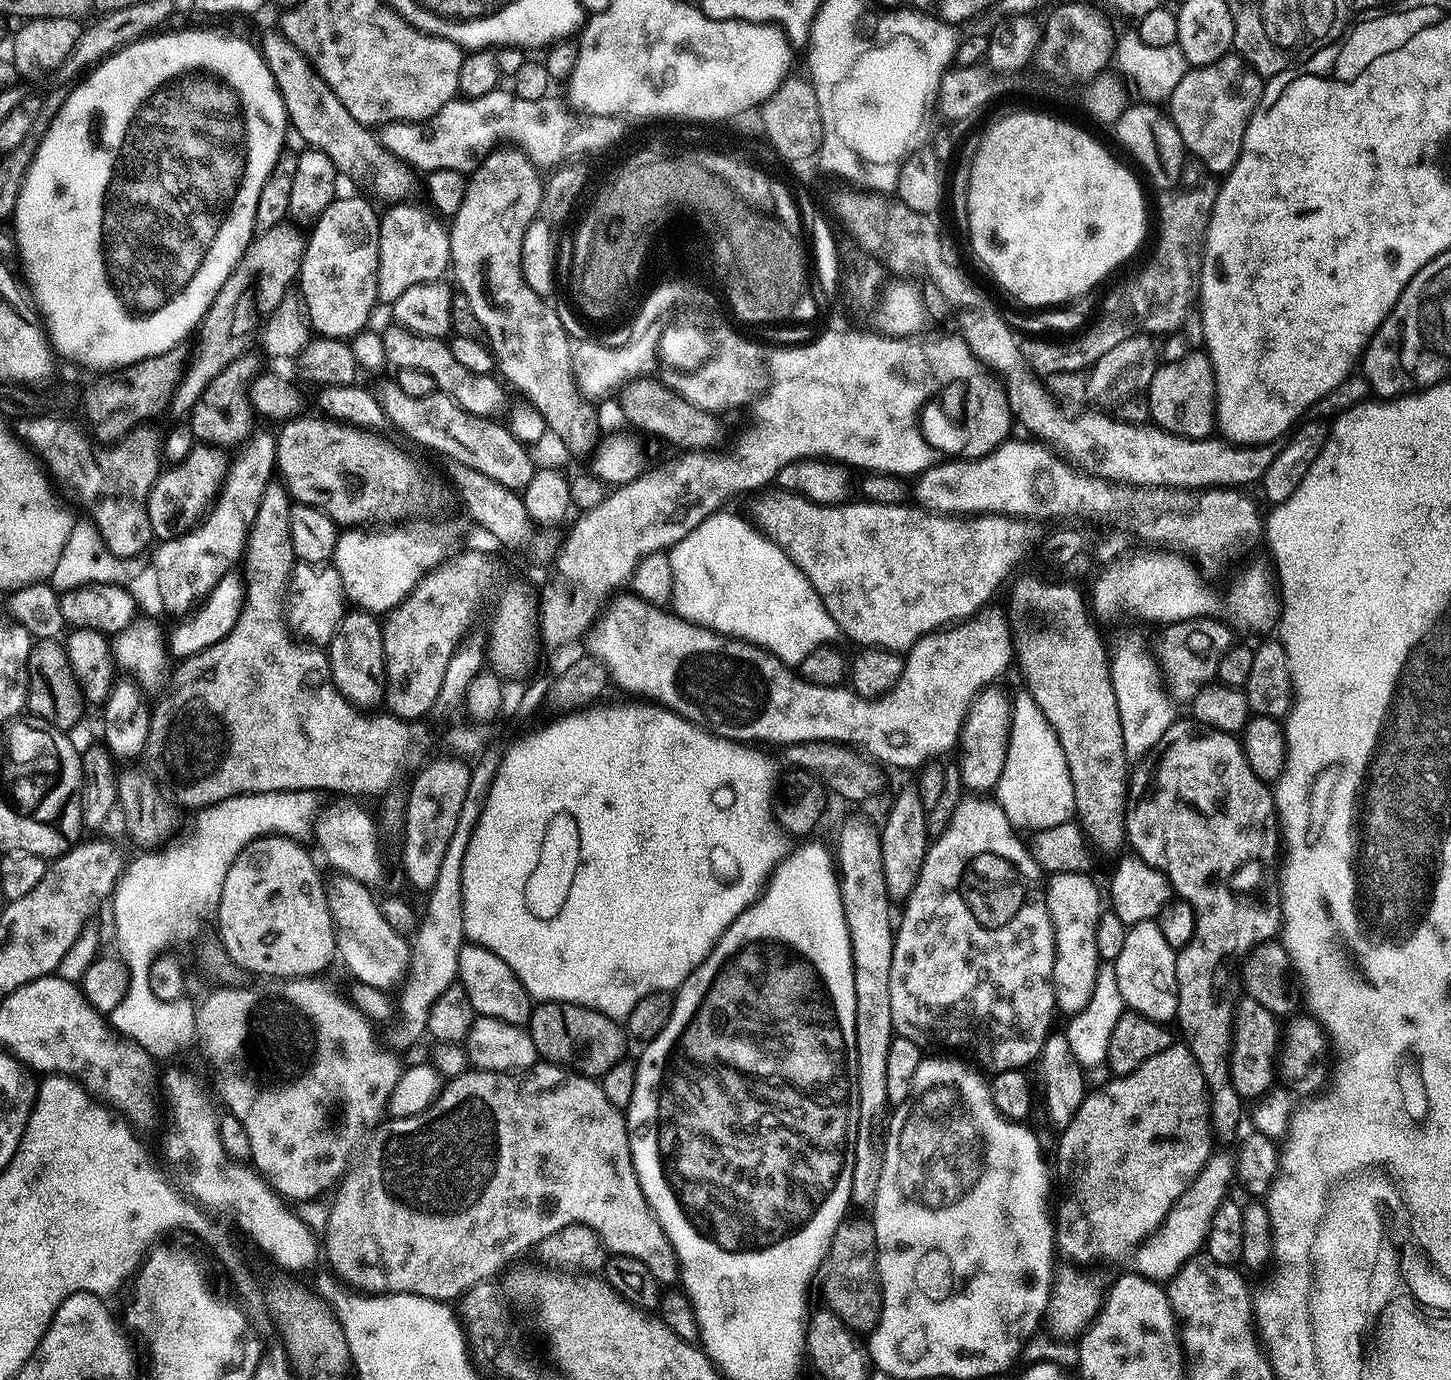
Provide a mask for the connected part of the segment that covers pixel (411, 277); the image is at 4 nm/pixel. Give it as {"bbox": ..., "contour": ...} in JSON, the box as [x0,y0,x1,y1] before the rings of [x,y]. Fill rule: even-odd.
{"bbox":[376,202,450,302],"contour":[[[401,202],[398,204],[393,204],[387,209],[389,211],[388,213],[383,213],[383,215],[380,216],[380,233],[378,234],[378,274],[376,275],[376,295],[381,301],[385,300],[385,302],[391,302],[397,300],[398,298],[402,298],[402,294],[405,292],[405,290],[410,290],[410,286],[429,284],[430,282],[439,280],[445,275],[443,272],[447,273],[450,268],[450,242],[448,241],[448,228],[445,227],[445,225],[440,225],[439,222],[441,223],[441,221],[437,219],[435,215],[429,214],[427,211],[425,211],[426,213],[424,213],[418,205],[412,203],[413,202]]]}

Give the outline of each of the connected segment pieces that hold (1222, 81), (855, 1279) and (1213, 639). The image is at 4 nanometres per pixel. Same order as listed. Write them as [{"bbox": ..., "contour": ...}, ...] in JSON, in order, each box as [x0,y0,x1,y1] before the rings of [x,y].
[{"bbox":[1166,54,1265,174],"contour":[[[1229,54],[1218,58],[1218,62],[1213,64],[1189,67],[1181,82],[1175,86],[1172,95],[1167,98],[1166,111],[1171,116],[1185,149],[1193,157],[1200,159],[1209,173],[1227,174],[1238,162],[1238,158],[1242,154],[1242,140],[1246,134],[1246,128],[1254,110],[1260,104],[1264,86],[1265,81],[1257,72],[1249,68],[1248,62],[1243,56]]]},{"bbox":[818,1219,882,1334],"contour":[[[867,1219],[840,1224],[830,1242],[830,1250],[820,1263],[818,1288],[824,1295],[827,1311],[834,1313],[857,1334],[871,1334],[882,1314],[880,1281],[876,1275],[876,1231]]]},{"bbox":[1158,616,1234,702],"contour":[[[1195,616],[1189,620],[1178,620],[1163,629],[1158,656],[1166,669],[1166,687],[1177,701],[1191,702],[1207,684],[1217,679],[1218,666],[1234,643],[1233,629],[1221,620],[1210,616]]]}]

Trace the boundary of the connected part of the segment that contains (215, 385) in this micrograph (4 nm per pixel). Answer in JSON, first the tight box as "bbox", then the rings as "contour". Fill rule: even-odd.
{"bbox":[190,354,257,446],"contour":[[[245,354],[234,362],[230,362],[230,366],[226,366],[226,370],[222,370],[222,374],[218,374],[206,386],[202,398],[198,398],[198,402],[192,408],[190,417],[192,433],[195,434],[199,443],[213,446],[229,446],[228,444],[236,446],[248,439],[254,426],[252,425],[254,411],[248,399],[246,385],[257,372],[255,358],[252,354]]]}

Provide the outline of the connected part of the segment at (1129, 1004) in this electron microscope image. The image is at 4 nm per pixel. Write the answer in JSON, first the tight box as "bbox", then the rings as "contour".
{"bbox":[1114,920,1178,1026],"contour":[[[1143,920],[1131,925],[1122,952],[1114,961],[1118,990],[1122,990],[1125,1009],[1142,1014],[1154,1022],[1168,1026],[1176,1019],[1178,1010],[1177,949],[1166,942],[1156,920]]]}

